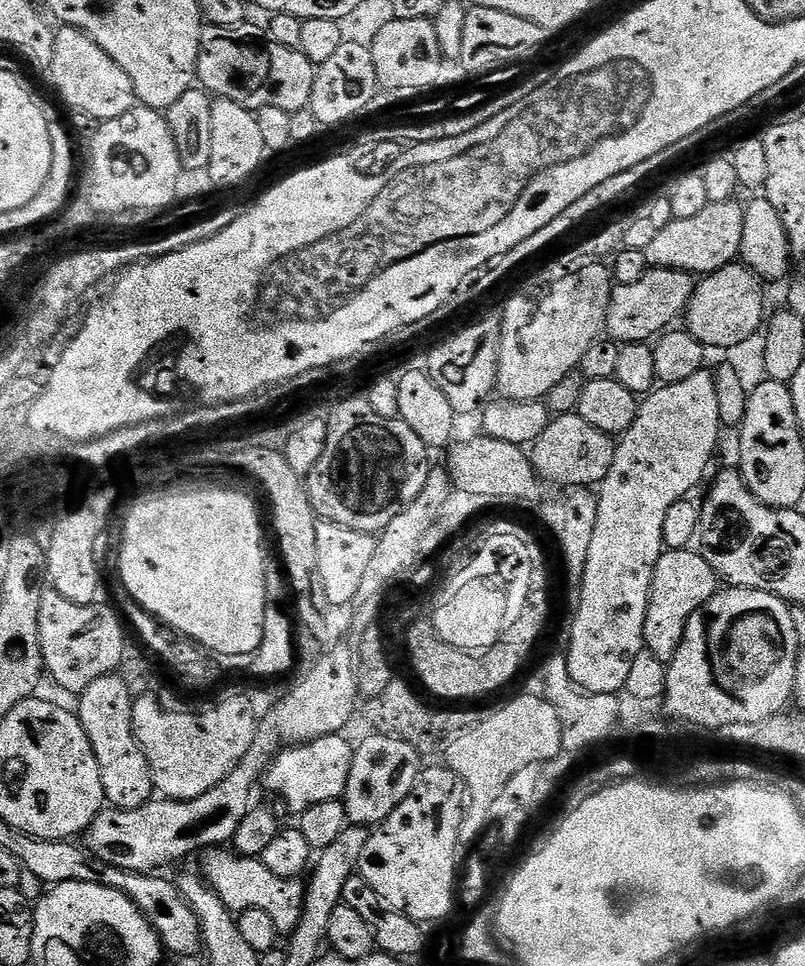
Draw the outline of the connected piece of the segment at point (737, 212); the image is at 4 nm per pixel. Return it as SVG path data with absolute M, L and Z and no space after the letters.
M735 199L717 204L708 203L706 210L694 214L694 218L669 219L652 239L650 246L644 248L649 268L707 274L722 270L722 266L733 263L740 255L745 209L743 203L736 203Z

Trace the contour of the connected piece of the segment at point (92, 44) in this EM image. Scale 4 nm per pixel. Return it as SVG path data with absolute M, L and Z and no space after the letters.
M60 26L55 29L54 62L50 69L52 84L56 92L76 112L89 116L95 122L122 118L132 108L137 107L134 82L130 82L130 74L102 50L96 41L90 39L85 32L77 28Z

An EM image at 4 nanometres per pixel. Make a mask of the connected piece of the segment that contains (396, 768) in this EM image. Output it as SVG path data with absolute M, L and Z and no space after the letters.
M369 735L360 745L355 745L350 778L346 778L346 790L342 797L349 821L356 826L383 824L384 819L412 793L422 771L422 756L414 746L395 738Z

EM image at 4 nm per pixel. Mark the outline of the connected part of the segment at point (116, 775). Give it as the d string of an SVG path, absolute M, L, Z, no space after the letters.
M120 674L103 676L98 678L98 682L90 682L90 686L79 693L78 700L80 725L86 730L86 738L90 738L94 758L98 758L105 801L111 807L122 810L134 810L147 804L154 796L152 775L150 762L146 762L146 754L132 729L133 698L128 689L128 680L120 677Z

